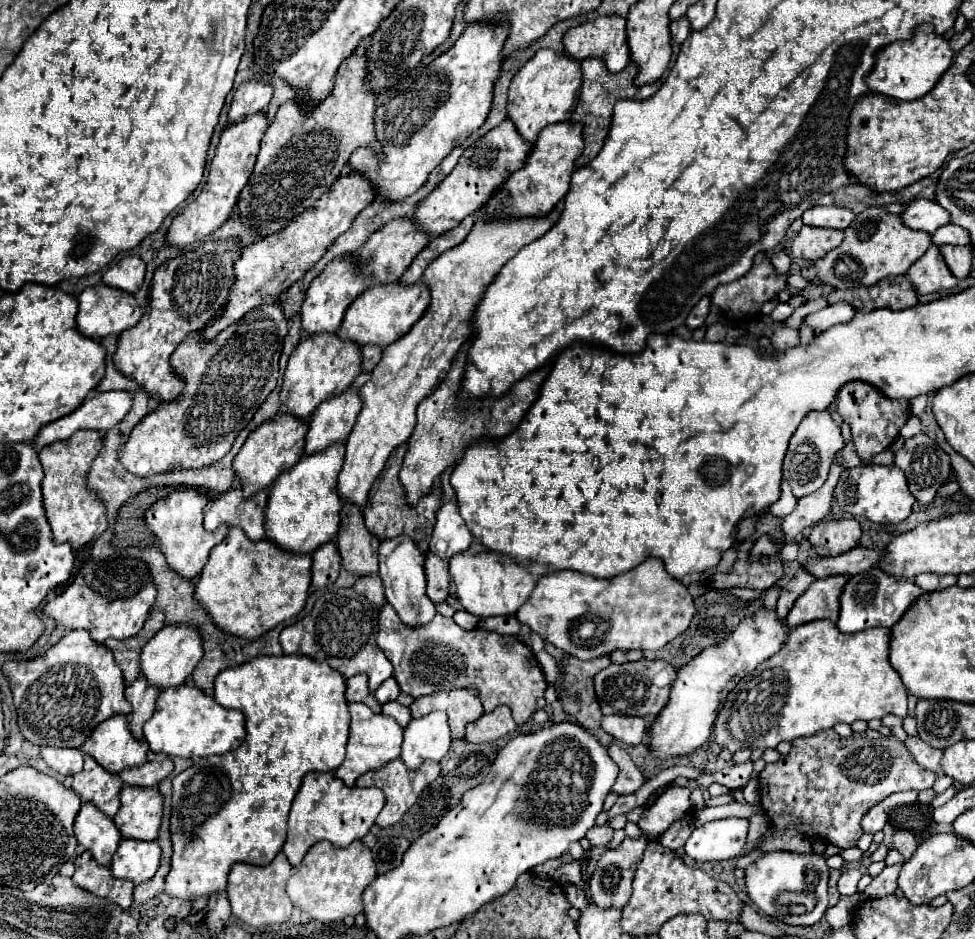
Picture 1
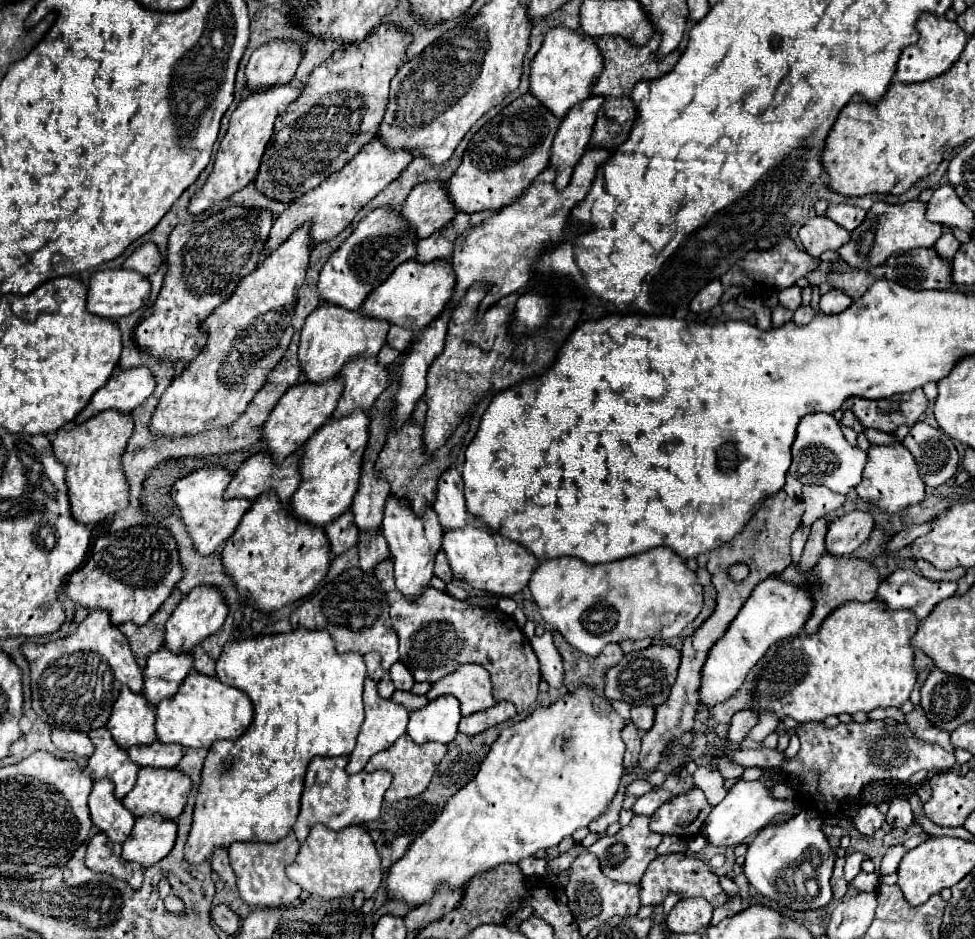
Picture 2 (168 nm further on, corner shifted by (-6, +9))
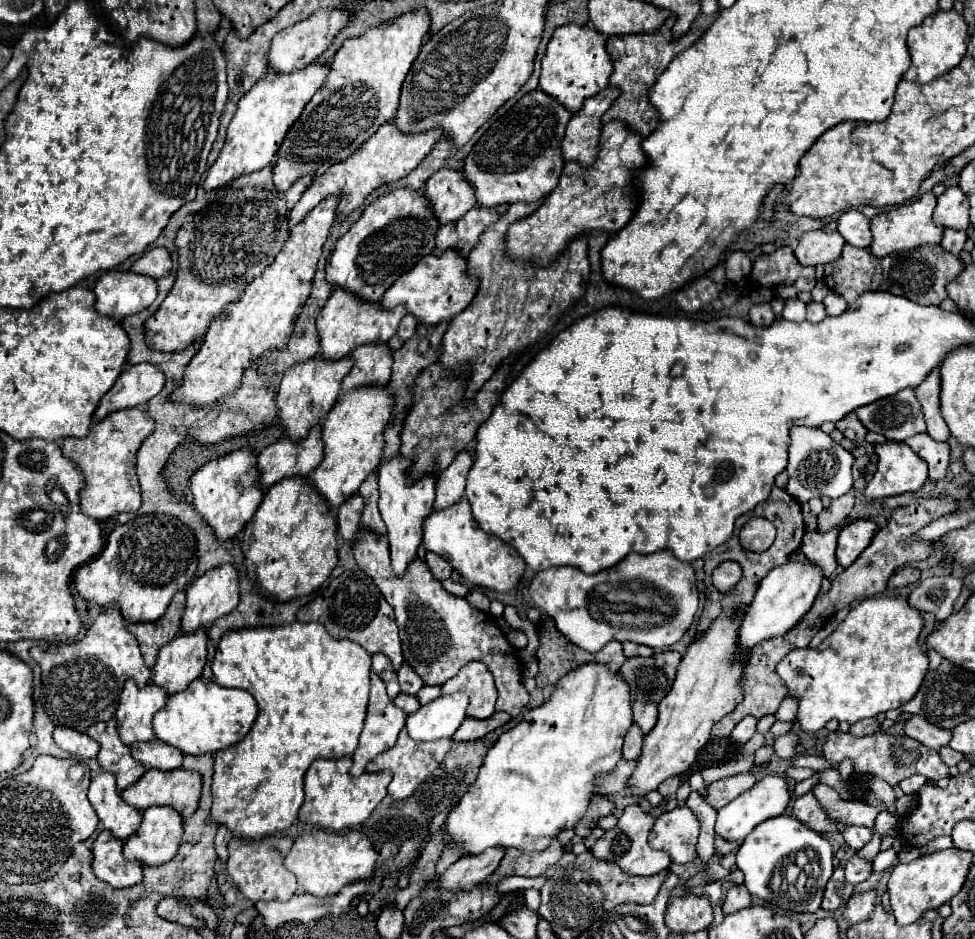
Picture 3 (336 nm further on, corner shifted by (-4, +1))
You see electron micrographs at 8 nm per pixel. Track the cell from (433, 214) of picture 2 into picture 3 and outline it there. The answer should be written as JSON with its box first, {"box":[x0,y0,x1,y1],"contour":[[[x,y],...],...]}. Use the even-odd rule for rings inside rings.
{"box":[425,167,477,223],"contour":[[[449,167],[439,169],[425,187],[425,197],[431,199],[431,207],[439,217],[439,223],[457,221],[463,213],[477,205],[475,187],[469,183],[463,171],[455,171]]]}

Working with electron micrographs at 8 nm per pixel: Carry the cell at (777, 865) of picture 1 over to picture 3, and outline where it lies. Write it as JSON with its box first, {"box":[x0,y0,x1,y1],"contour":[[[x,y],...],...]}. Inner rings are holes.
{"box":[737,815,833,913],"contour":[[[783,815],[783,817],[775,817],[771,821],[763,821],[763,825],[757,825],[755,831],[751,831],[747,835],[747,841],[743,841],[743,845],[737,851],[737,867],[743,871],[745,887],[749,889],[751,895],[767,899],[767,901],[775,903],[777,907],[783,907],[789,911],[813,913],[821,907],[823,889],[833,873],[833,851],[831,851],[831,843],[821,833],[809,829],[807,825],[803,825],[801,821],[797,821],[789,815]],[[797,851],[805,851],[809,857],[809,863],[805,865],[805,873],[811,879],[813,891],[807,901],[803,901],[801,895],[797,891],[793,891],[793,883],[789,885],[789,881],[785,877],[785,871],[795,861]]]}

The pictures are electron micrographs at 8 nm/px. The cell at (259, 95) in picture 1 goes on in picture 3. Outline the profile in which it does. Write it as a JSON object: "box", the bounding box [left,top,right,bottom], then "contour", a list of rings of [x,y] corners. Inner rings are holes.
{"box":[267,9,351,73],"contour":[[[319,9],[317,13],[313,13],[305,21],[299,21],[291,29],[279,31],[275,35],[273,43],[271,43],[271,53],[267,57],[269,59],[269,67],[271,69],[277,67],[281,73],[289,73],[289,71],[297,71],[297,69],[303,69],[303,67],[315,63],[315,59],[323,51],[329,49],[329,45],[337,37],[337,33],[343,27],[347,27],[349,21],[351,21],[351,15],[347,11],[341,11],[341,9]]]}

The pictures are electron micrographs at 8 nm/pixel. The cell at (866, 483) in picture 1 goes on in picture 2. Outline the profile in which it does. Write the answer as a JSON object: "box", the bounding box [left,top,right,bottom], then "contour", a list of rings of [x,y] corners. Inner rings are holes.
{"box":[855,445,925,513],"contour":[[[873,445],[867,451],[867,465],[863,471],[861,483],[855,487],[857,495],[863,501],[875,501],[879,503],[879,509],[885,513],[901,513],[907,507],[913,507],[925,499],[925,485],[917,473],[917,465],[913,461],[913,455],[903,447],[879,447]]]}

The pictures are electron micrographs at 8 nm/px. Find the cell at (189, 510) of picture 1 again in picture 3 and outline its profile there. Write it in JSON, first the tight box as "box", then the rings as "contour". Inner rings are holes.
{"box":[191,449,263,541],"contour":[[[251,449],[231,451],[219,459],[205,463],[191,479],[193,505],[201,513],[201,517],[215,529],[219,541],[235,537],[253,517],[263,499],[263,489],[259,487],[259,469],[255,467],[255,461],[257,457]]]}

